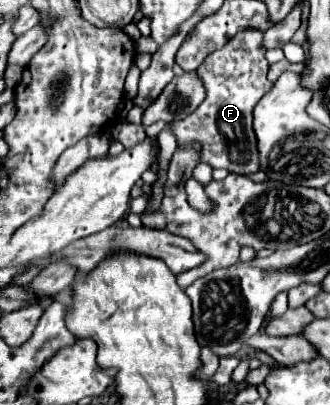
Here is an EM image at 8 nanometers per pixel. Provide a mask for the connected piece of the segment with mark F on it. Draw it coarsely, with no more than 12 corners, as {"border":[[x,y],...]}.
{"border":[[243,30],[197,76],[199,108],[175,122],[201,162],[259,170],[253,108],[271,90],[263,34]]}

